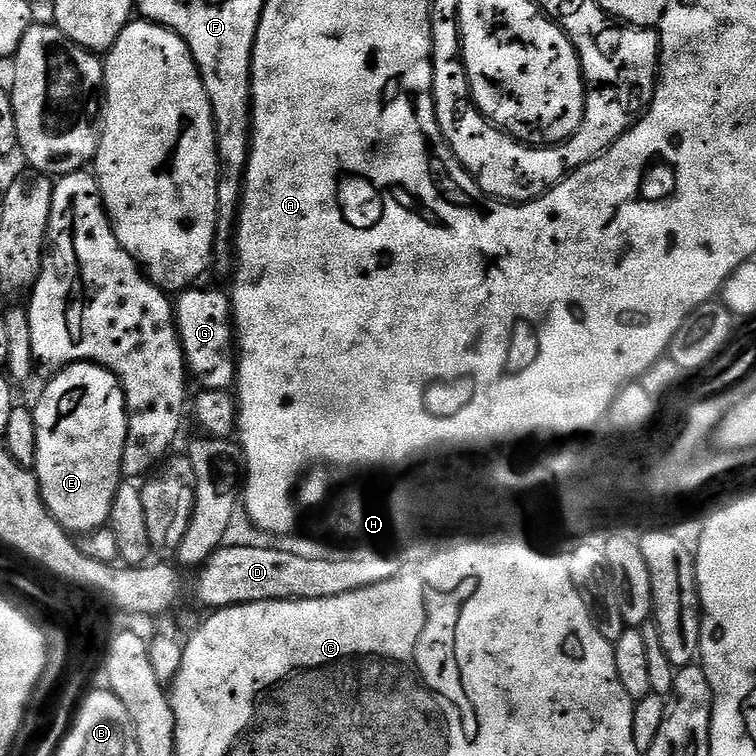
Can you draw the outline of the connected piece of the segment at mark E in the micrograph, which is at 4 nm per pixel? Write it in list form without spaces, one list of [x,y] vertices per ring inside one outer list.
[[[80,361],[59,369],[33,405],[34,471],[48,512],[72,534],[105,527],[120,485],[128,437],[127,396],[108,368]]]

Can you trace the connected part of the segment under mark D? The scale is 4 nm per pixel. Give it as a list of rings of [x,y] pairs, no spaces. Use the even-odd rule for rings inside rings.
[[[236,543],[221,546],[201,564],[196,573],[196,596],[208,610],[233,608],[263,600],[317,600],[350,594],[378,582],[394,578],[401,570],[397,559],[366,555],[357,560],[332,561],[299,560],[296,556],[281,555],[273,546],[256,549]]]

